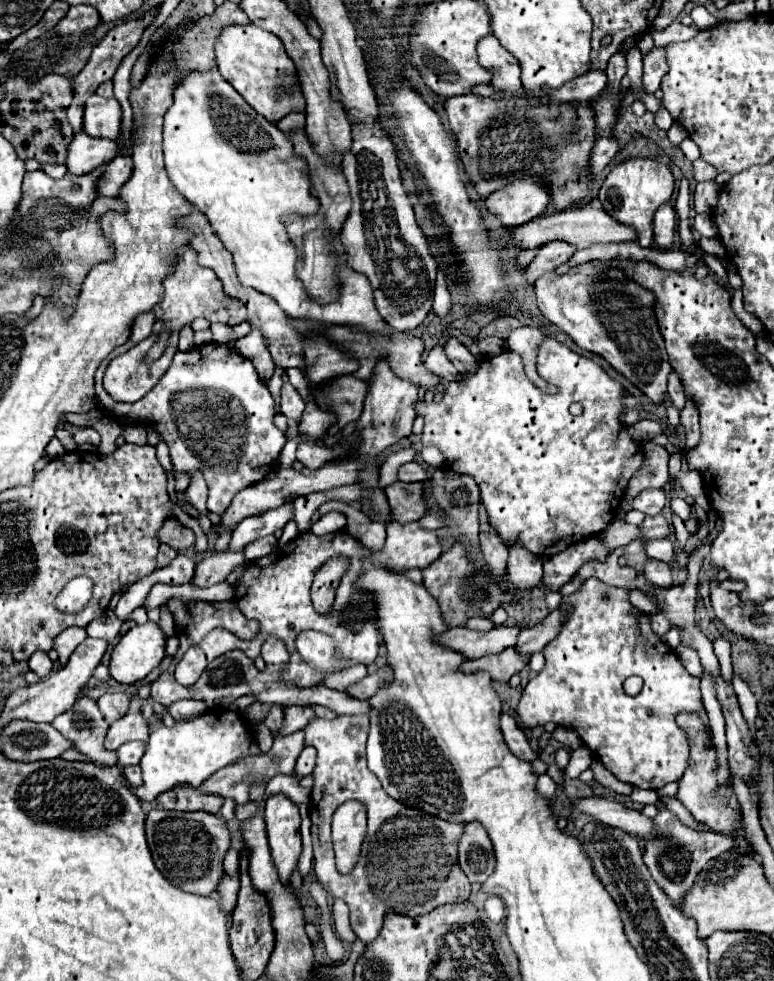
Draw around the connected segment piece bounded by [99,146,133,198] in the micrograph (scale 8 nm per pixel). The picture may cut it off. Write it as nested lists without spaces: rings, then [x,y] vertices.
[[[129,146],[123,154],[117,154],[115,160],[111,160],[111,164],[107,166],[107,174],[103,178],[103,182],[99,184],[99,194],[101,196],[119,196],[119,188],[131,178],[133,172],[133,146]]]

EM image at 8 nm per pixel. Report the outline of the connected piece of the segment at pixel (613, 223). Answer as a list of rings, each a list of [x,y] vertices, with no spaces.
[[[583,206],[577,210],[567,210],[567,212],[557,212],[557,214],[543,214],[533,218],[529,224],[523,224],[519,228],[513,228],[509,234],[513,238],[507,242],[507,246],[513,246],[517,250],[533,250],[539,246],[545,246],[547,242],[553,240],[563,240],[575,246],[577,250],[589,248],[591,244],[609,244],[609,242],[637,242],[637,232],[631,226],[619,224],[617,220],[611,220],[603,208],[593,208],[593,206]]]

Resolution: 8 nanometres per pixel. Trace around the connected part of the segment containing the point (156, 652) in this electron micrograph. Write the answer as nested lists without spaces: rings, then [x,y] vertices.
[[[155,622],[133,626],[113,648],[109,674],[119,684],[143,680],[165,656],[165,636]]]

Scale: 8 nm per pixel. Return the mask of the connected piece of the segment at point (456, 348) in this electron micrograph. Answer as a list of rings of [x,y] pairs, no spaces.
[[[449,338],[447,346],[445,346],[447,358],[453,362],[453,366],[461,372],[461,374],[471,374],[475,372],[475,368],[479,366],[477,358],[463,346],[457,342],[457,338]]]

